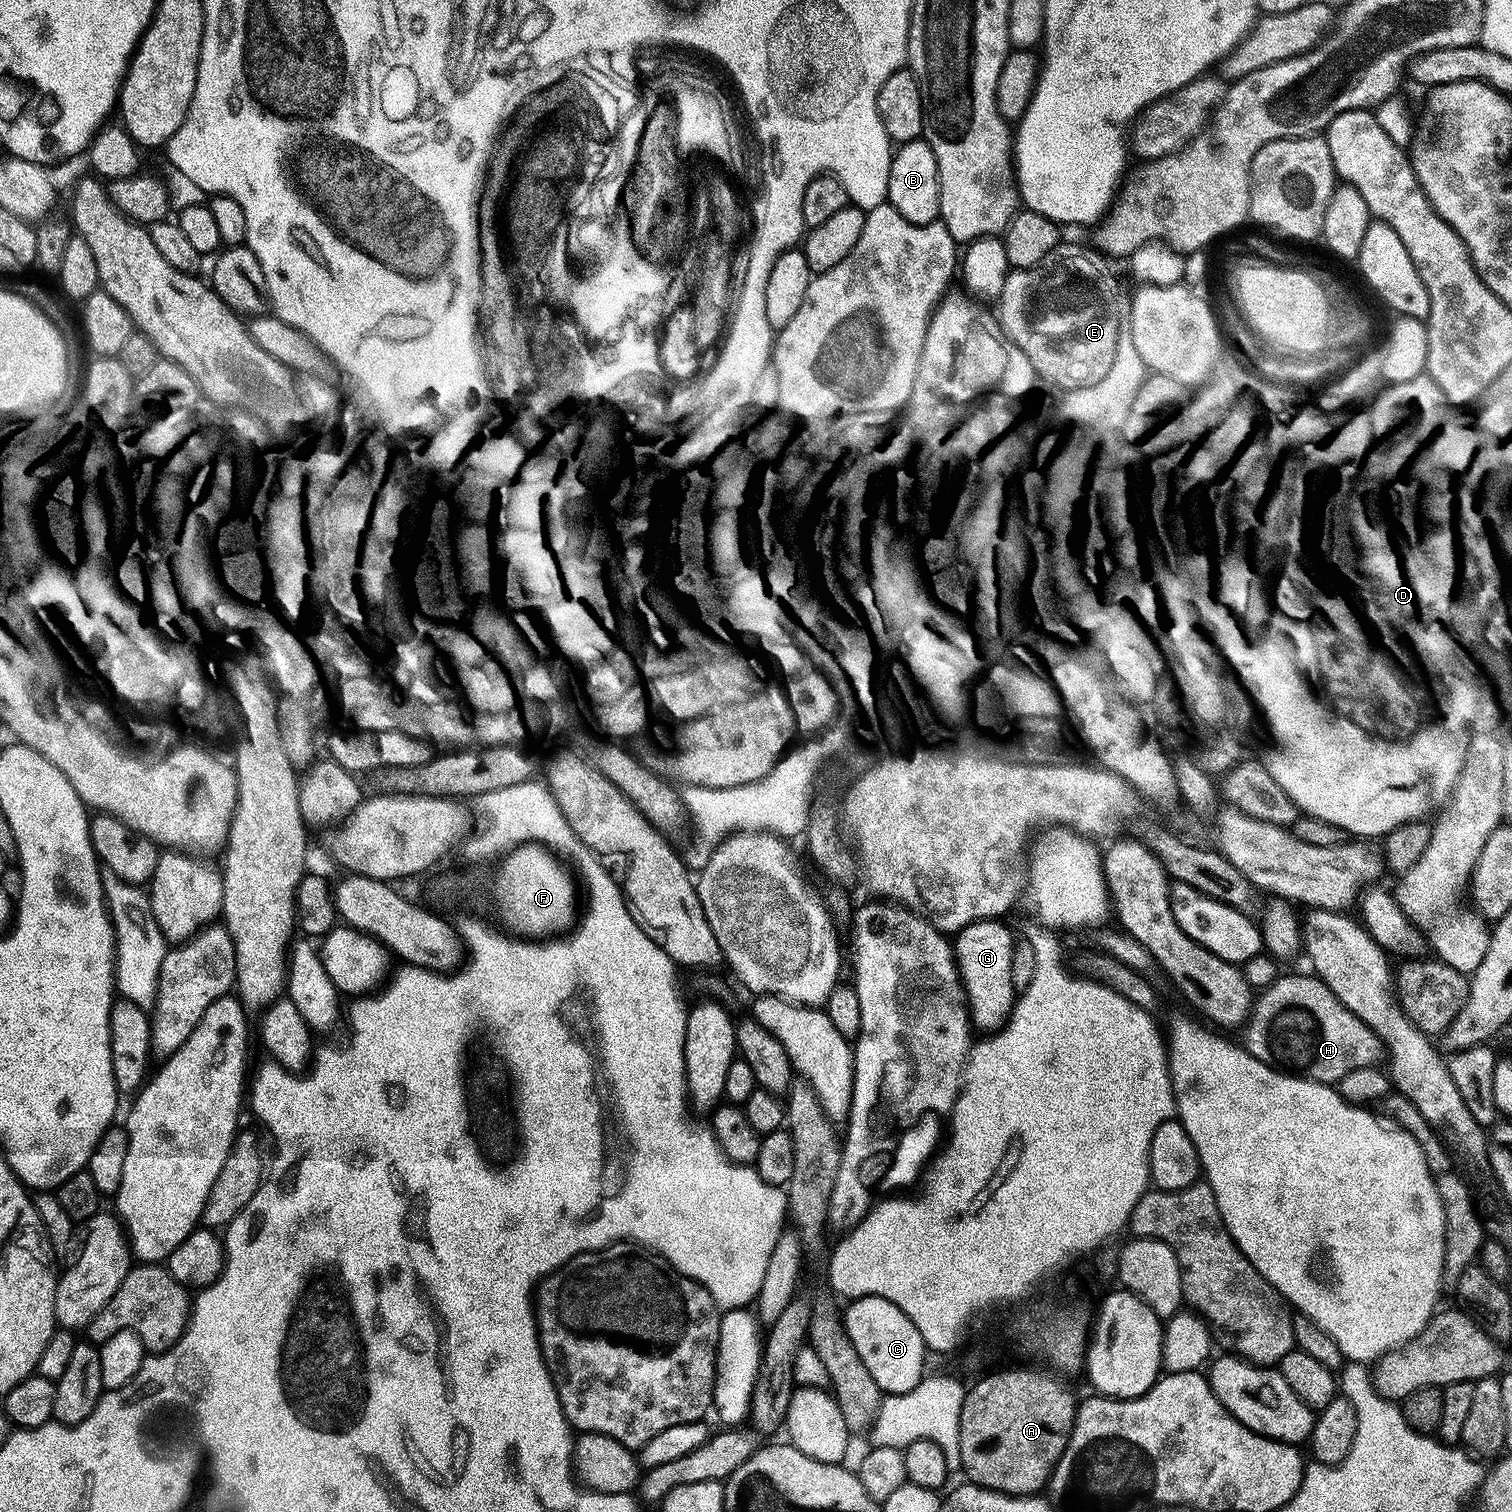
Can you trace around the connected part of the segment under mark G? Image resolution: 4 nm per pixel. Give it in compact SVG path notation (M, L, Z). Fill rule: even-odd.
M999 919L976 920L961 928L954 936L954 955L964 985L970 1019L981 1033L991 1034L1007 1021L1014 1003L1012 986L1012 945L1014 935Z

